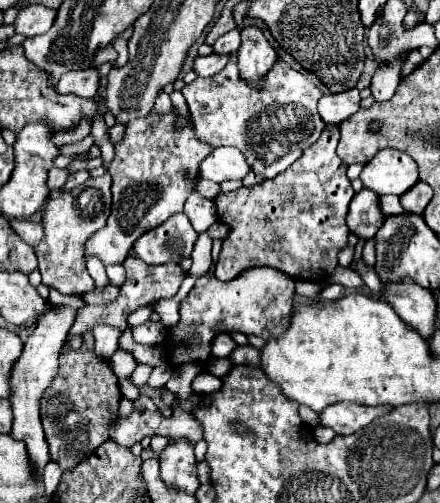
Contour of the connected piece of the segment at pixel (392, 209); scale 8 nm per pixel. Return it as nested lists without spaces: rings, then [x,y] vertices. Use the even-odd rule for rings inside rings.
[[[391,195],[379,197],[379,205],[381,205],[381,209],[383,209],[385,215],[399,215],[399,213],[403,213],[399,197],[391,197]]]

